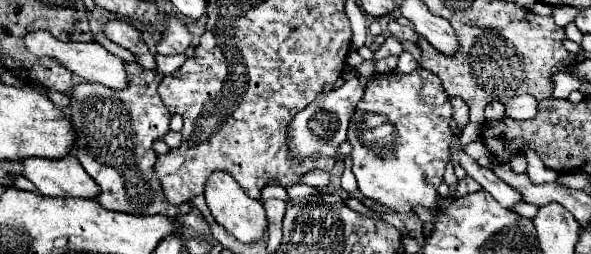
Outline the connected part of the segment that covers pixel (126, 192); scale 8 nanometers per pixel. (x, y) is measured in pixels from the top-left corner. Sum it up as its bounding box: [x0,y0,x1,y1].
[66,62,192,216]

